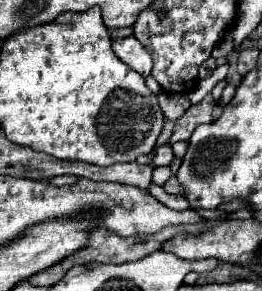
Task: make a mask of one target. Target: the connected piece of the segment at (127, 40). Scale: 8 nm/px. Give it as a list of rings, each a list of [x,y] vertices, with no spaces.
[[[116,28],[116,30],[110,30],[110,40],[112,40],[114,54],[124,64],[128,64],[132,70],[136,70],[142,76],[150,76],[150,72],[152,72],[152,56],[134,38],[132,28]]]

